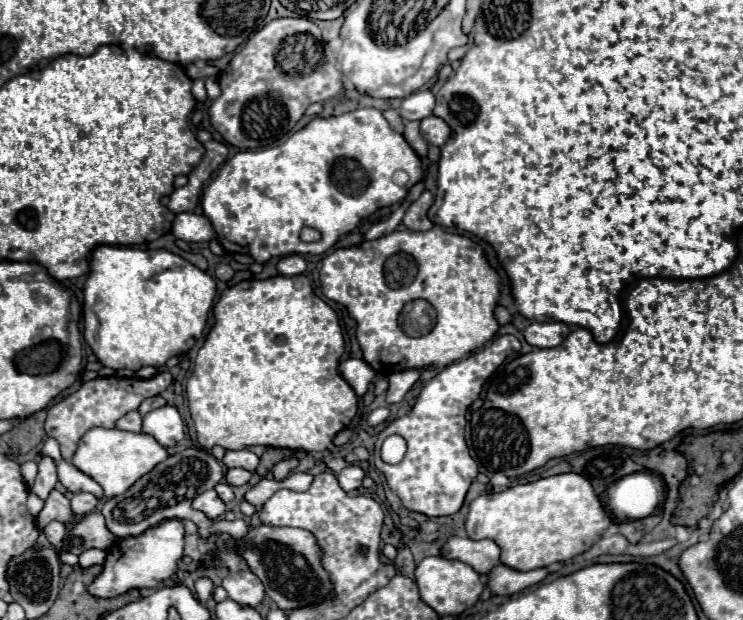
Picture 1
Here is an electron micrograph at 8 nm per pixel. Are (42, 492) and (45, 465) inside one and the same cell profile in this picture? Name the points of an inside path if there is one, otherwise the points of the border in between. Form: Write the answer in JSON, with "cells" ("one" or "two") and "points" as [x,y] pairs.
{"cells":"one","points":[[44,490]]}

